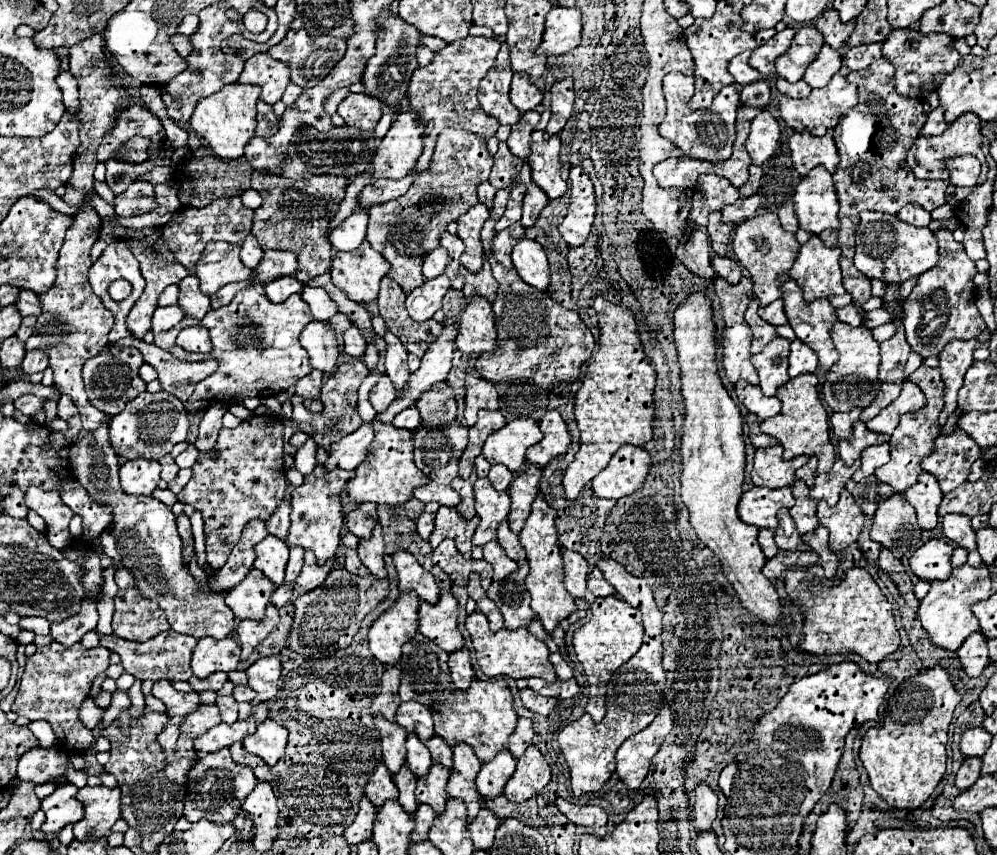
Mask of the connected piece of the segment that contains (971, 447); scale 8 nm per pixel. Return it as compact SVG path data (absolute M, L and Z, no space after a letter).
M955 429L953 435L939 435L935 439L933 451L927 459L923 459L921 467L927 473L933 473L941 485L941 491L947 493L967 481L969 469L979 457L981 447Z

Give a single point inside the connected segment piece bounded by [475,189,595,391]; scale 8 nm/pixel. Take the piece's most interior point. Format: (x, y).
(540, 341)

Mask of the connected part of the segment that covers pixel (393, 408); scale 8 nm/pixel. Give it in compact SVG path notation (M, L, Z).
M459 323L443 325L443 331L437 337L437 341L423 355L421 367L415 373L411 373L409 389L405 389L405 397L401 397L401 401L393 401L387 407L387 411L383 411L381 415L377 415L379 421L391 423L397 413L401 413L403 409L407 409L409 405L415 405L417 397L421 393L429 391L431 385L447 379L447 373L451 369L453 351L455 351L455 345L453 343L455 343L457 333L459 333Z

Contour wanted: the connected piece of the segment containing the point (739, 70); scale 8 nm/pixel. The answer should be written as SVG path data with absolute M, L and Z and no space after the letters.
M751 51L739 53L729 63L729 73L735 77L735 83L739 83L739 85L749 85L759 79L759 73L753 67L749 67L749 63L747 63L749 55L751 55Z

